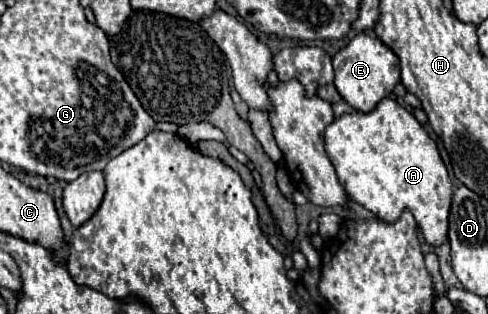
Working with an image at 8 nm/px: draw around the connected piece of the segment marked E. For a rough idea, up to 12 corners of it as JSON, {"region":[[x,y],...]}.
{"region":[[356,34],[332,58],[340,96],[370,112],[400,82],[398,56]]}

